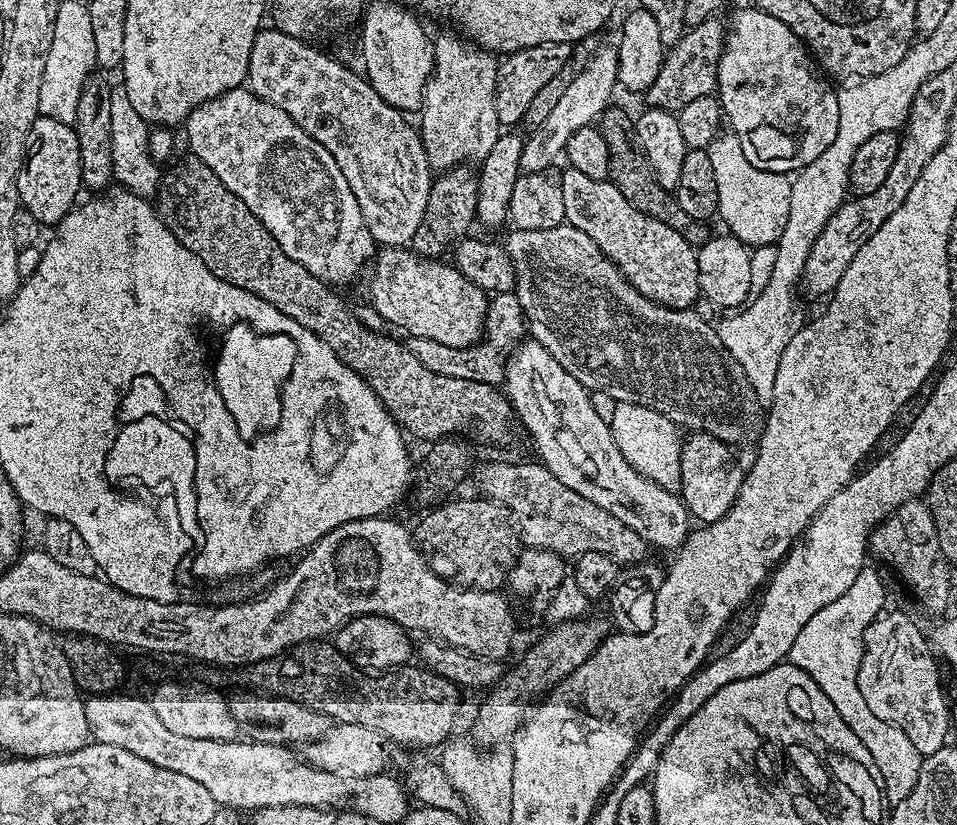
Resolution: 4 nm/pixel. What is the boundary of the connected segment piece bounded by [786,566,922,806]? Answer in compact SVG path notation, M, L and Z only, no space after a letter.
M865 566L842 598L834 598L830 606L822 606L822 610L818 610L818 614L802 626L802 634L794 638L794 646L790 646L786 660L812 675L822 694L834 702L834 710L842 714L842 722L846 722L846 726L858 734L862 746L870 750L874 766L878 766L880 771L880 783L884 785L887 803L894 806L902 802L910 790L914 790L922 757L918 750L914 750L914 742L910 742L898 726L882 722L878 714L871 712L870 706L866 706L866 698L862 698L862 690L858 690L858 666L864 653L864 631L884 607L884 580L872 566Z

